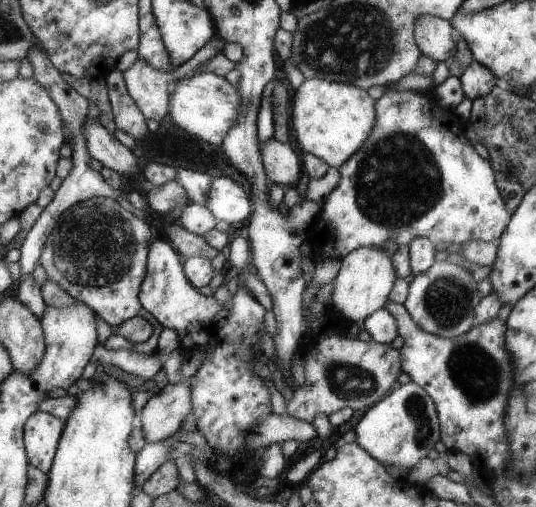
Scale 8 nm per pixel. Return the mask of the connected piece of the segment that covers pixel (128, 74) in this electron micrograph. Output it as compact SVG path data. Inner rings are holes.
M213 34L211 35L211 39L208 39L205 45L196 49L187 61L184 61L180 66L173 68L170 72L157 71L143 58L137 57L134 64L129 66L123 73L129 91L133 96L133 99L137 102L137 105L141 108L141 111L145 114L145 117L156 122L159 121L168 111L168 89L171 83L185 75L189 75L190 71L195 69L195 67L202 61L209 59L209 57L216 53L221 53L224 45L225 42L223 39L217 34Z

